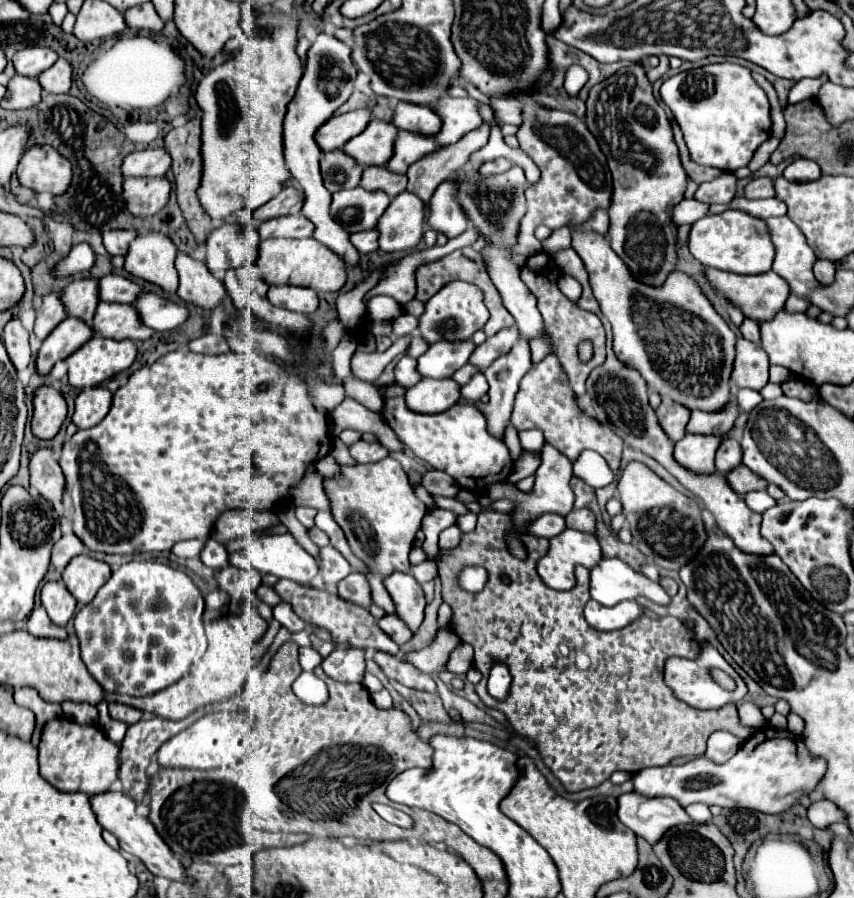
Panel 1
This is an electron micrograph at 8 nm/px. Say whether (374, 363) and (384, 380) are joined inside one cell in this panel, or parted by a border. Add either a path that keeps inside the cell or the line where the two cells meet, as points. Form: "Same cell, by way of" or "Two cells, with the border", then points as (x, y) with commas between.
Two cells, with the border (372, 383), (380, 377), (380, 374), (383, 372), (383, 369), (395, 357), (402, 356)

